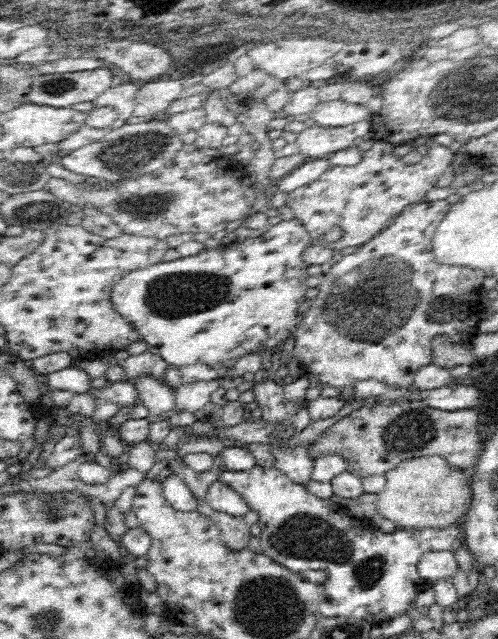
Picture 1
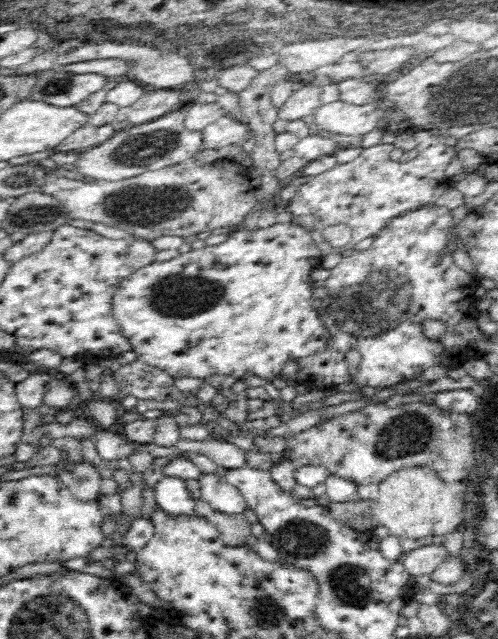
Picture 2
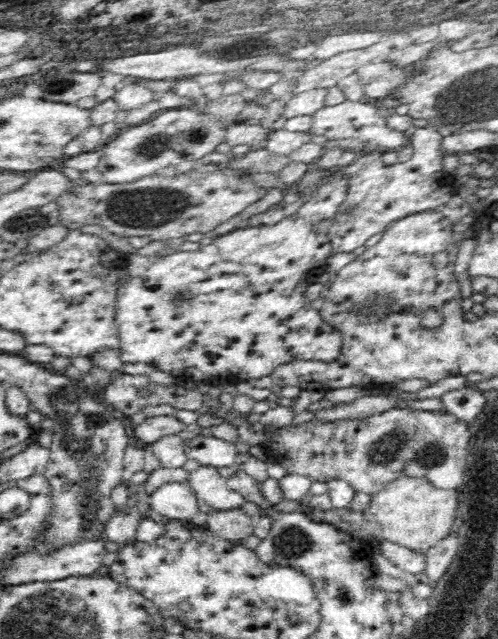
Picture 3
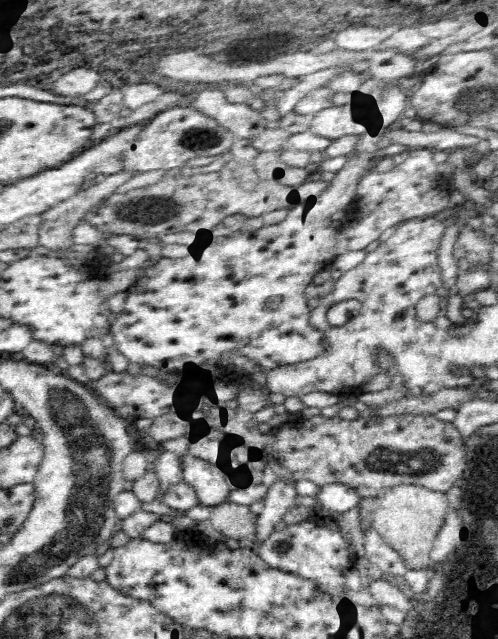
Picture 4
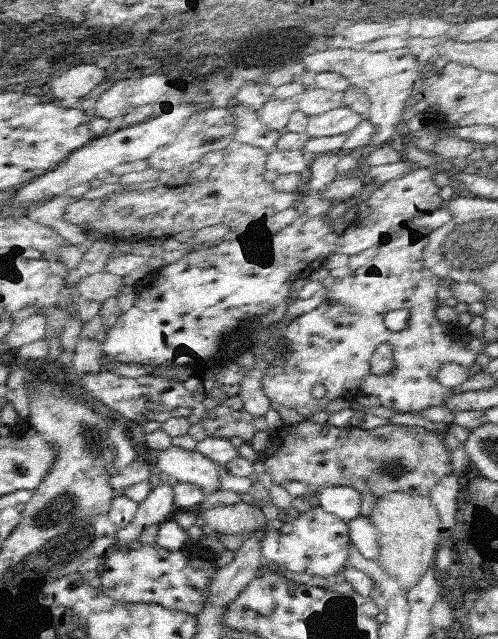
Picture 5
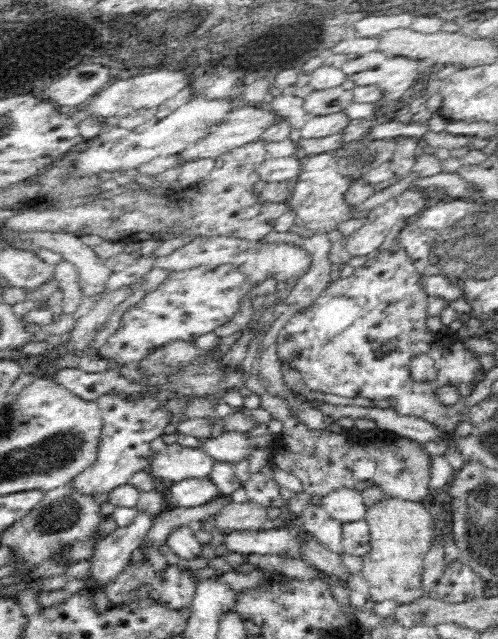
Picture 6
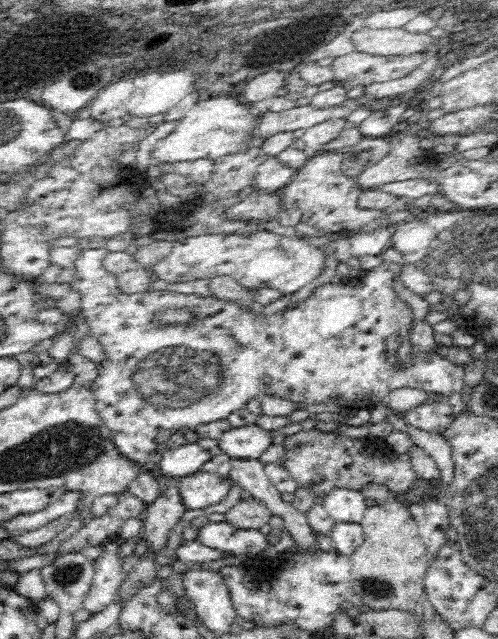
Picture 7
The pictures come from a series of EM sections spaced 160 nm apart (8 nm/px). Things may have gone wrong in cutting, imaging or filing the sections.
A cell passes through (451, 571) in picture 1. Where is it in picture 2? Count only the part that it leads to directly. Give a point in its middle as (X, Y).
(424, 561)

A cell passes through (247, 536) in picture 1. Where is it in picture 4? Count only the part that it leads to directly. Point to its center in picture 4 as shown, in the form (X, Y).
(237, 522)

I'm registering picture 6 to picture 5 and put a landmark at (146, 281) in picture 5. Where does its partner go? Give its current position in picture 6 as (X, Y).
(146, 281)

